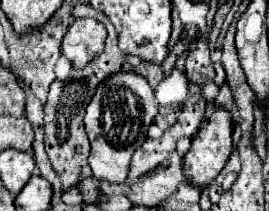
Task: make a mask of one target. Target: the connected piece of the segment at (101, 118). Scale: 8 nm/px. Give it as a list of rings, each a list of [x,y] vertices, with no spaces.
[[[115,72],[99,84],[85,112],[85,130],[91,140],[89,166],[95,178],[117,184],[127,180],[131,156],[147,140],[147,130],[157,116],[157,106],[153,88],[137,72]]]

